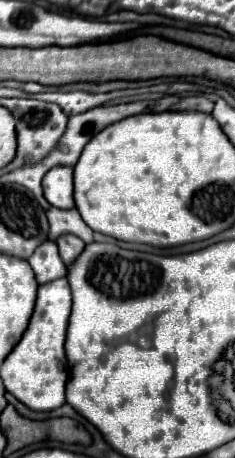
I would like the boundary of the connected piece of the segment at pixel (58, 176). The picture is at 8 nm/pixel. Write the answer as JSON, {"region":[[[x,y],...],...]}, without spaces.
{"region":[[[56,167],[46,173],[42,187],[44,187],[44,197],[52,207],[58,207],[58,209],[74,207],[72,177],[74,177],[72,167]]]}

